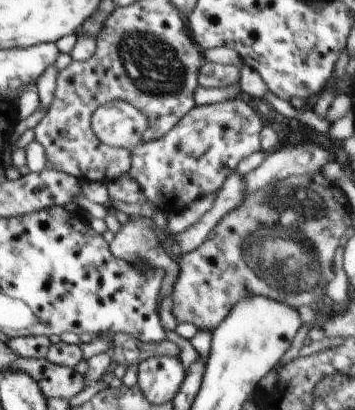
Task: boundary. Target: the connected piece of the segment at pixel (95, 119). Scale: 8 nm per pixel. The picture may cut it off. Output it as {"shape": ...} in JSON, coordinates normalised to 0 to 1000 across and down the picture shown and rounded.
{"shape":[[[690,234],[648,239],[620,251],[546,259],[468,329],[423,346],[377,320],[377,259],[358,246],[324,241],[276,259],[256,280],[256,307],[270,334],[299,354],[361,361],[369,368],[363,429],[394,449],[417,490],[462,520],[513,515],[535,495],[608,473],[634,437],[665,420],[665,405],[687,383],[735,368],[732,322],[749,305],[746,288],[715,271]]]}

